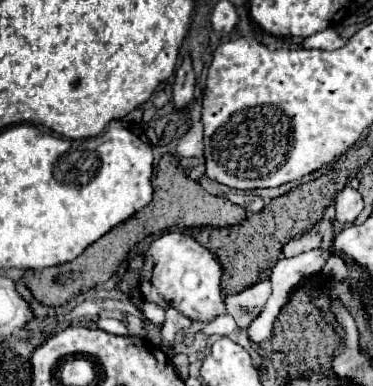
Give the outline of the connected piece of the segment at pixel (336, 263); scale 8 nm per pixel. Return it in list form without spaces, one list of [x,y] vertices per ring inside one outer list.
[[[331,257],[327,263],[325,263],[325,267],[323,267],[323,273],[327,275],[327,277],[331,277],[331,279],[345,279],[345,275],[347,275],[347,267],[345,267],[345,263],[343,263],[343,259],[341,257]]]

